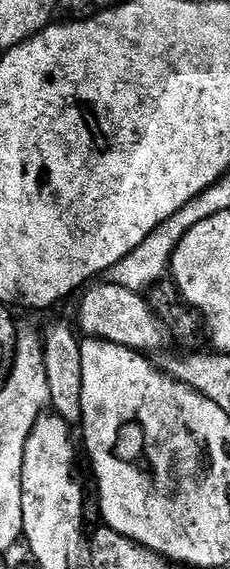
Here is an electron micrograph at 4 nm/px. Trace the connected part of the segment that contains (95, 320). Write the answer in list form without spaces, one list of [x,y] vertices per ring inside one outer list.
[[[98,281],[87,286],[81,297],[80,325],[85,336],[101,337],[102,340],[145,353],[162,351],[170,345],[172,333],[169,326],[155,314],[143,294],[114,283]]]

